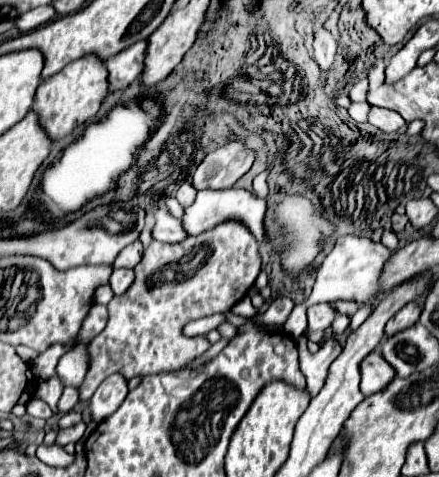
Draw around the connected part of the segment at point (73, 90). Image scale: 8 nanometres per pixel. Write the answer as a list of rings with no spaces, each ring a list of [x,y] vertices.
[[[85,55],[85,57],[79,57],[77,61],[71,61],[59,73],[55,73],[53,77],[45,79],[39,85],[37,95],[35,95],[35,103],[31,109],[39,113],[41,123],[47,129],[51,139],[55,139],[55,141],[63,139],[77,125],[91,119],[99,111],[103,99],[109,95],[107,75],[109,73],[107,73],[103,59],[99,59],[97,55]]]

